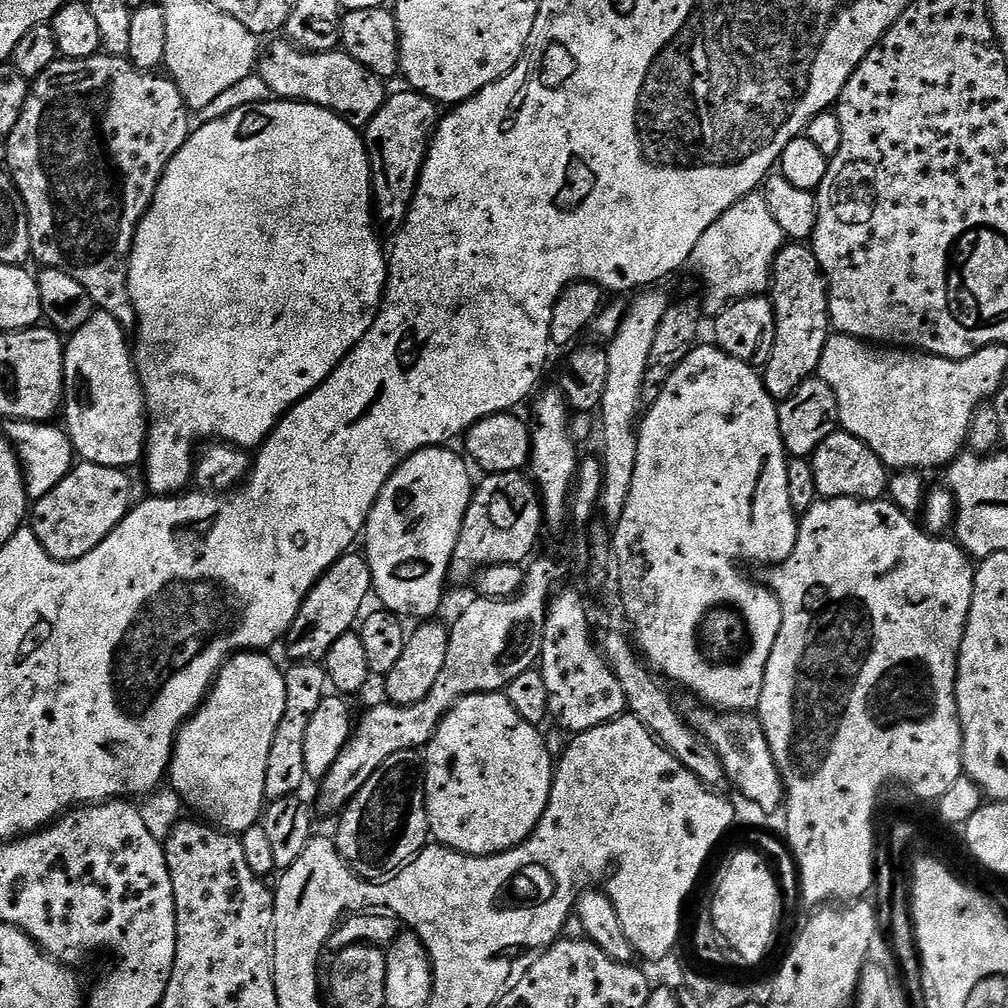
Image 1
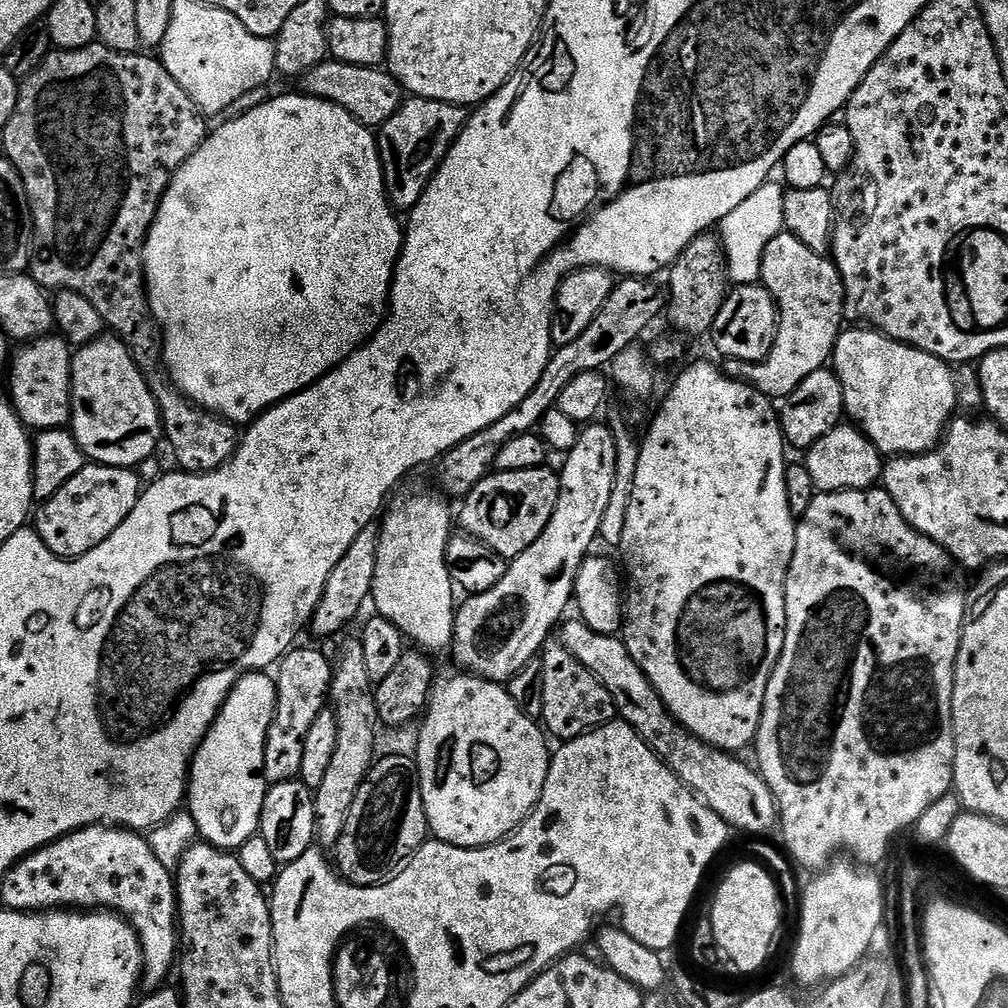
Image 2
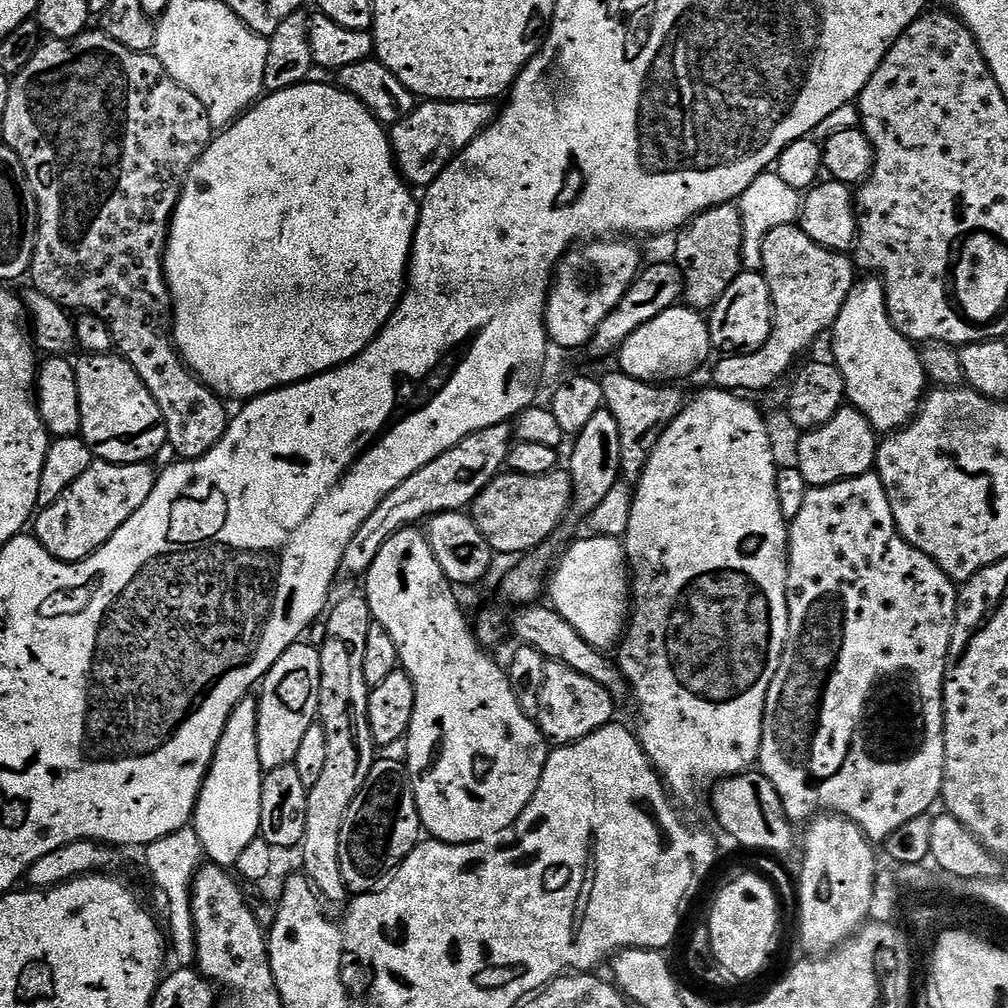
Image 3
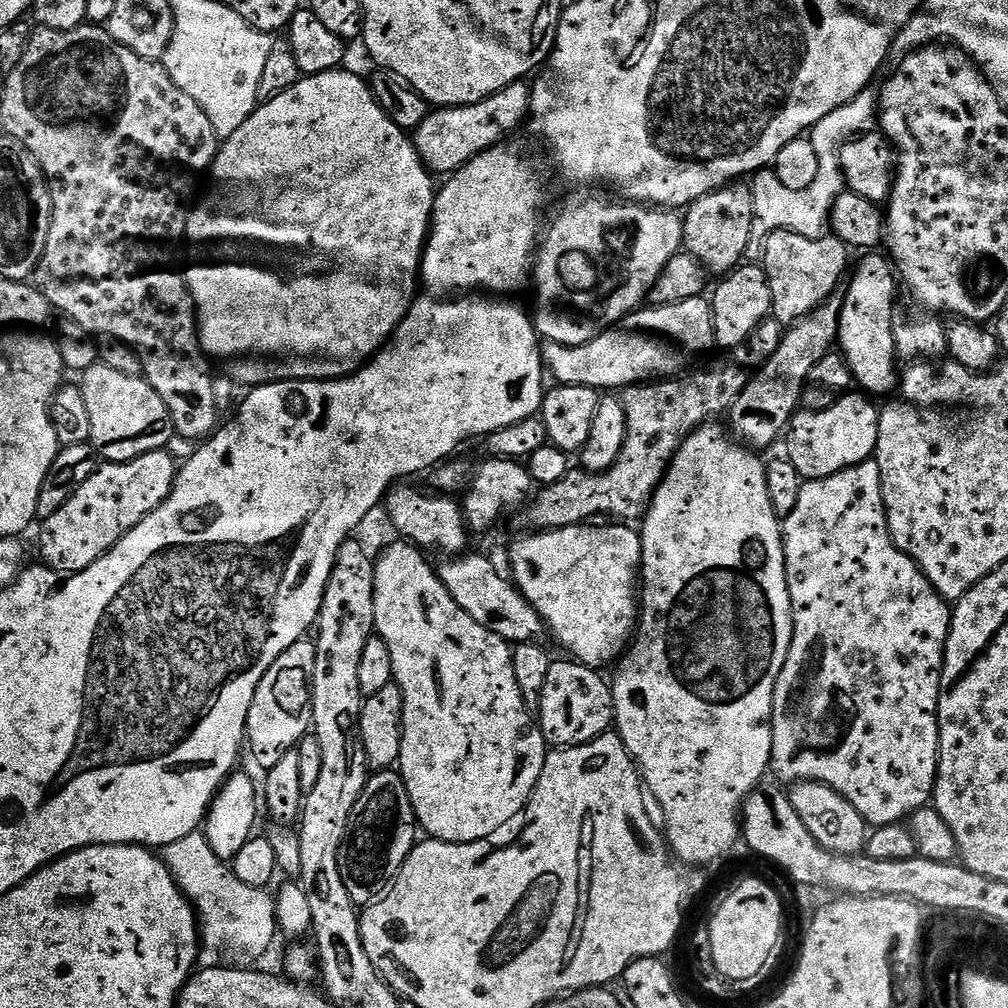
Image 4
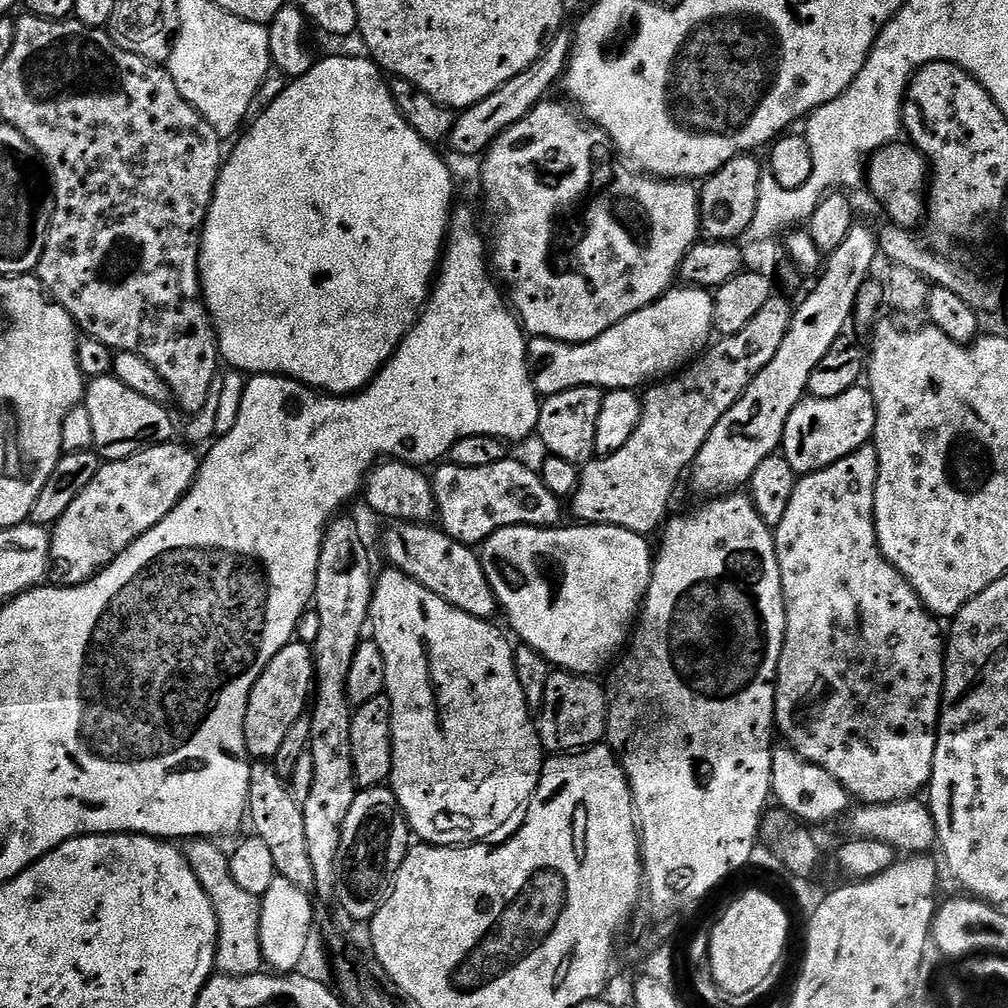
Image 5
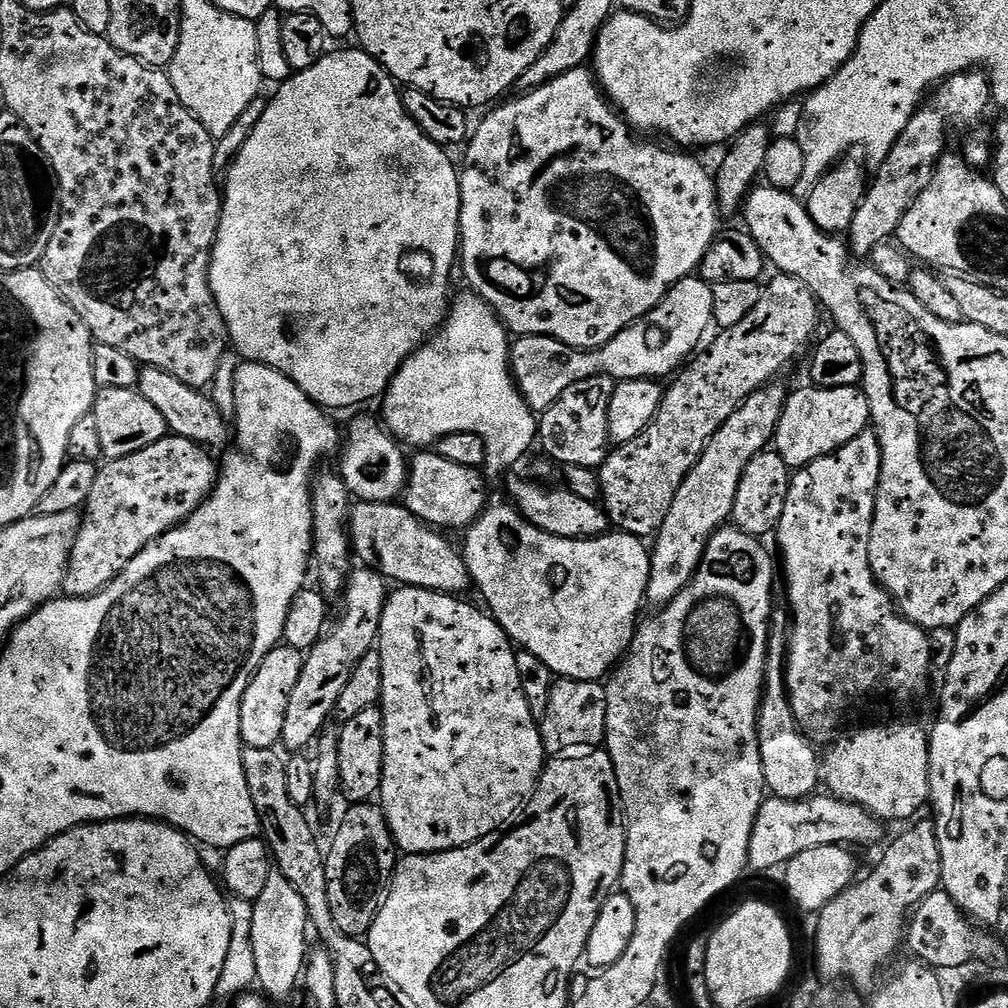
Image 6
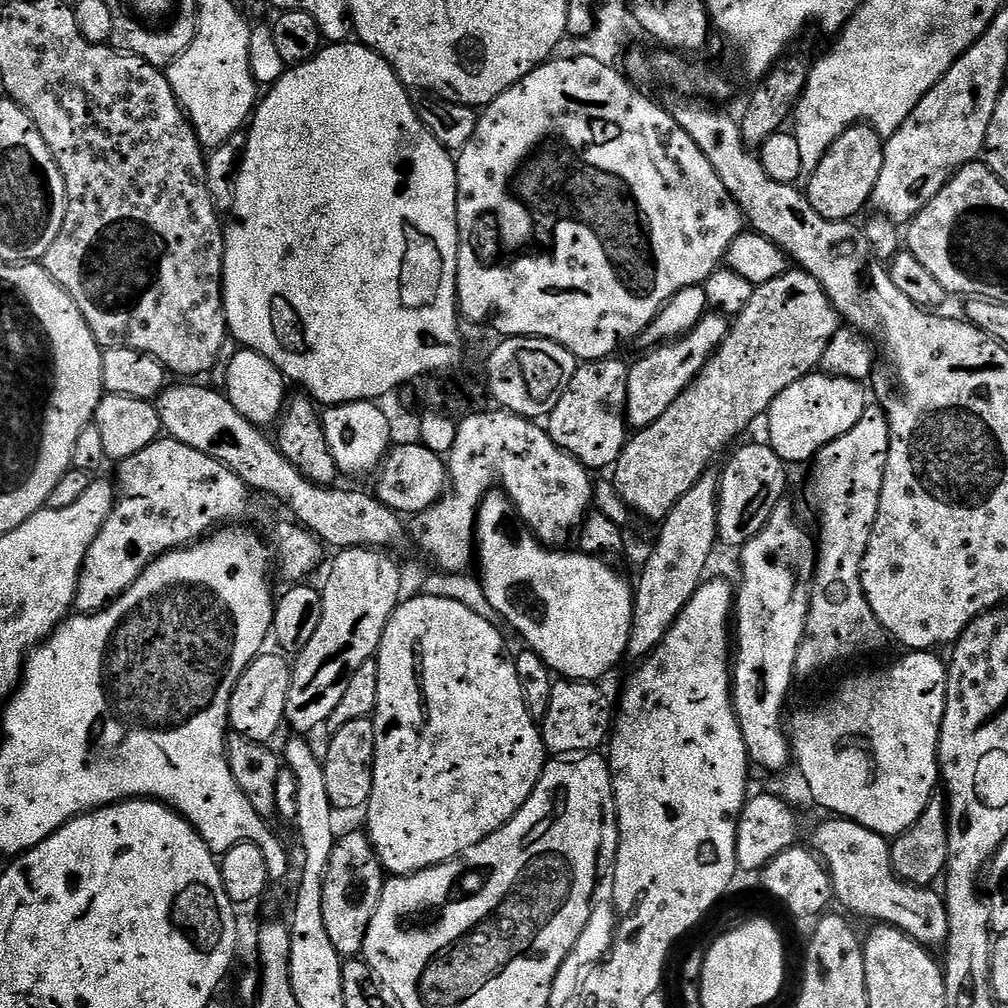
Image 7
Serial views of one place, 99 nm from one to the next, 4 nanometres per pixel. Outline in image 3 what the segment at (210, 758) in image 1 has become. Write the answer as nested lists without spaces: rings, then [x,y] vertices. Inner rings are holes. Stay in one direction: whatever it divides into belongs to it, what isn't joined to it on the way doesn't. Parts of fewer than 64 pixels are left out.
[[[246,698],[230,714],[226,730],[218,742],[208,777],[196,799],[194,827],[204,847],[204,855],[213,864],[234,866],[242,850],[260,835],[262,782],[265,770],[258,762],[257,701]]]

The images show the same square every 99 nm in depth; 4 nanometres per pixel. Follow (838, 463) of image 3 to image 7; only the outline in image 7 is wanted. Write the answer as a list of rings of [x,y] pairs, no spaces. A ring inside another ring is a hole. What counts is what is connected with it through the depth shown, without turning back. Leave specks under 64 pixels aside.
[[[817,370],[811,376],[804,376],[794,382],[794,386],[786,386],[786,390],[774,398],[766,413],[767,443],[772,445],[785,465],[807,465],[815,461],[827,444],[847,434],[869,406],[870,392],[861,381],[834,378]]]

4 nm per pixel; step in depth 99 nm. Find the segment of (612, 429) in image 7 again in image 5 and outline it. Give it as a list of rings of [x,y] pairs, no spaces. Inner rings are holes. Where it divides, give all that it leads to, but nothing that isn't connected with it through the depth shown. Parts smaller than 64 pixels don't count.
[[[578,386],[547,397],[541,403],[535,435],[544,443],[549,456],[566,458],[566,462],[583,466],[596,456],[594,438],[598,431],[598,414],[602,414],[602,398],[605,389],[594,386]]]

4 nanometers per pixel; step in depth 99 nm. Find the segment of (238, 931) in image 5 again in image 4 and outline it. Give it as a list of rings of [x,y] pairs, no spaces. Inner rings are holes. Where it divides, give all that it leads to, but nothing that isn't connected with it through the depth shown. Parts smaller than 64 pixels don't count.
[[[197,830],[186,834],[186,838],[178,838],[178,842],[170,842],[162,849],[162,859],[176,880],[178,887],[193,908],[196,909],[198,927],[200,929],[200,968],[218,968],[221,966],[252,966],[272,948],[278,937],[276,921],[276,896],[268,888],[246,886],[230,871],[229,861],[218,858],[210,847],[210,842],[203,831]]]

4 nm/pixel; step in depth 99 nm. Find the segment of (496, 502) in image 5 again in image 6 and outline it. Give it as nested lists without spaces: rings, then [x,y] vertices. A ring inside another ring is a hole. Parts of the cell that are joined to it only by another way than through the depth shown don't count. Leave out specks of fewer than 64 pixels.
[[[417,451],[410,460],[408,484],[404,488],[402,503],[423,524],[437,530],[448,530],[444,528],[467,530],[485,515],[489,507],[488,488],[484,485],[482,473],[480,468],[458,466],[458,462],[442,458],[439,451]],[[512,480],[508,484],[507,499],[511,501],[517,512],[542,530],[545,536],[570,538],[571,540],[593,540],[605,535],[609,531],[610,521],[608,513],[597,501],[578,498],[578,494],[571,492],[566,486],[560,488],[543,488],[532,480]]]

